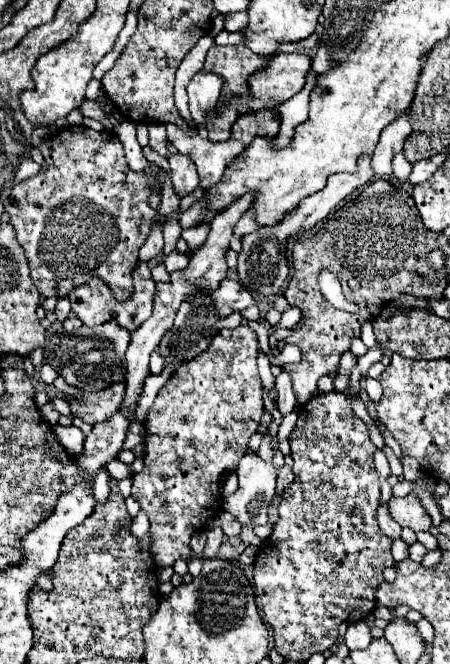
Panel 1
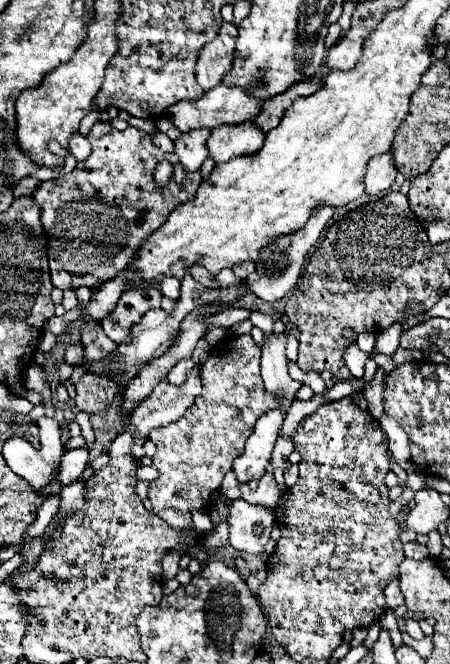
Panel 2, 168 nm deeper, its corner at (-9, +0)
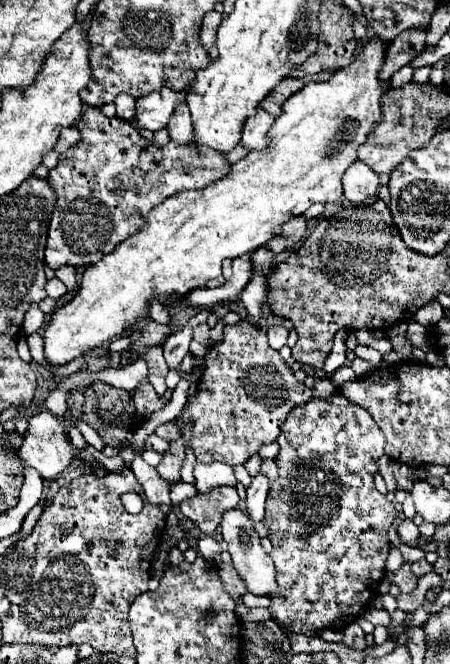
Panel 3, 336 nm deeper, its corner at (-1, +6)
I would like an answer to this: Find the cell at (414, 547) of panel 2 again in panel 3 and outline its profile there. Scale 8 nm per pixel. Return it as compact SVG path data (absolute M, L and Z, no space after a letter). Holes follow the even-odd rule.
M403 520L401 524L399 524L399 538L401 538L401 542L405 542L405 544L409 544L409 542L413 542L413 540L417 540L419 538L419 528L413 524L413 520Z

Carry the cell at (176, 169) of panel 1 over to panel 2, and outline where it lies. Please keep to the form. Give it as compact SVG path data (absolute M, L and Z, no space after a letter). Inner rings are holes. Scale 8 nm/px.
M193 130L183 134L177 142L175 142L175 152L183 164L183 168L187 172L197 172L201 168L201 164L207 160L207 148L205 142L209 138L211 130Z

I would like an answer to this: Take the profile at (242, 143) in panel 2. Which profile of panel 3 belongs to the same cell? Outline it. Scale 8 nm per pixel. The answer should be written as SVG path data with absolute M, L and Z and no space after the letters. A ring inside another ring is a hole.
M257 110L255 116L251 116L247 122L245 122L245 128L243 128L243 138L241 138L241 144L247 148L247 150L263 150L267 144L269 144L269 128L273 126L275 122L275 116L271 114L265 114L265 110Z

